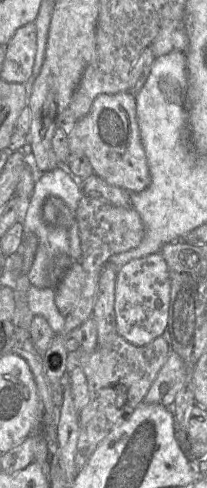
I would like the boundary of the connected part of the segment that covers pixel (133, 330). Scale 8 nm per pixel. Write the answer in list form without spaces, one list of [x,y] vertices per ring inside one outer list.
[[[161,253],[130,260],[119,268],[116,277],[115,303],[118,335],[136,346],[144,346],[162,336],[168,325],[171,281]]]

